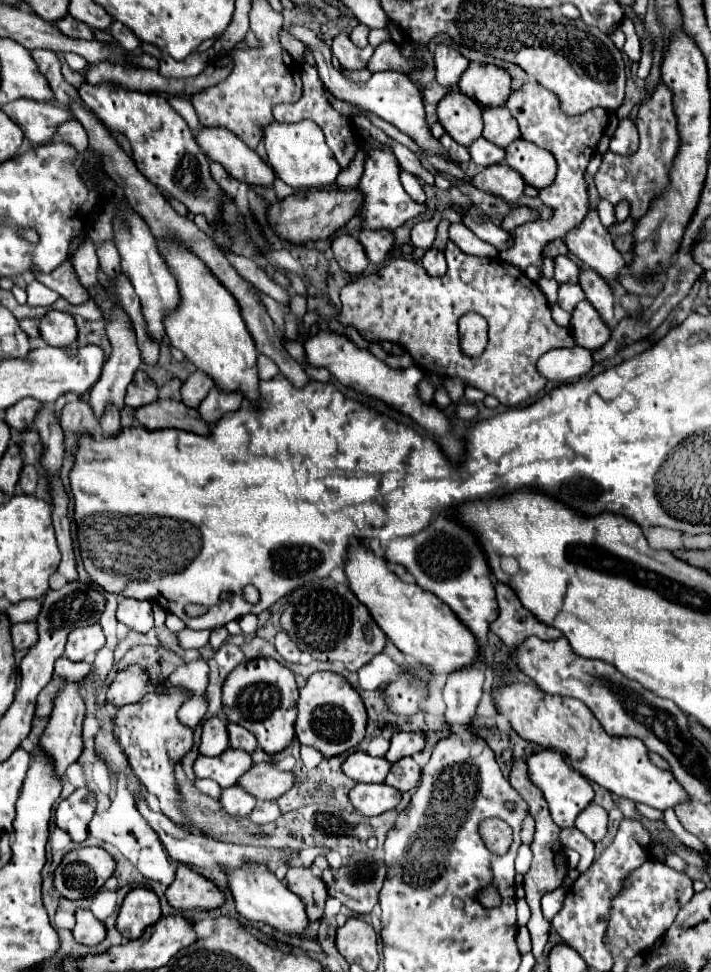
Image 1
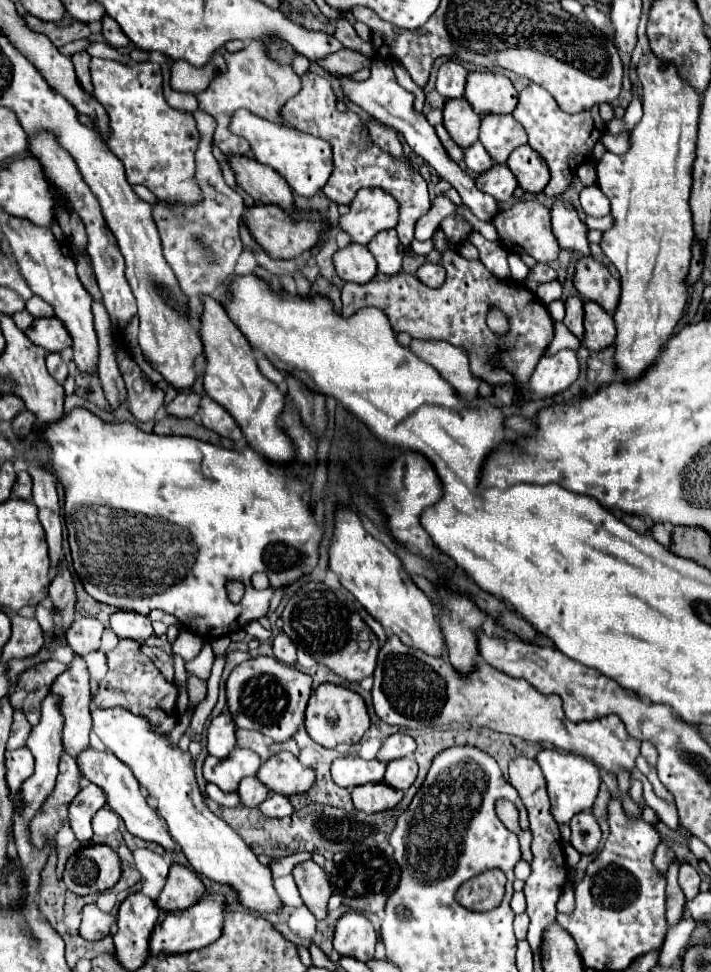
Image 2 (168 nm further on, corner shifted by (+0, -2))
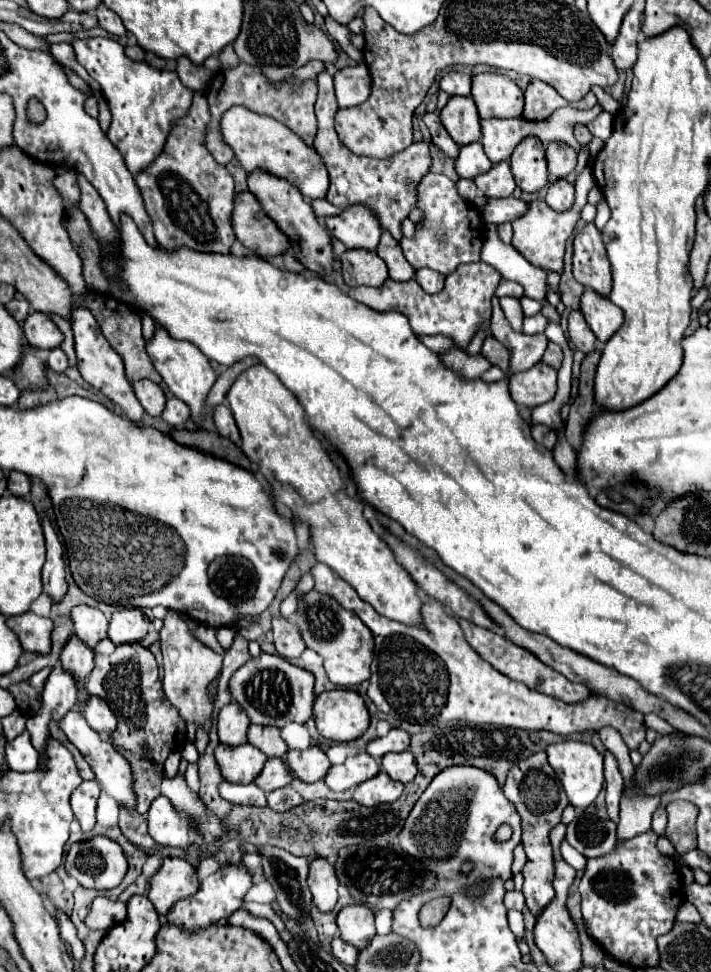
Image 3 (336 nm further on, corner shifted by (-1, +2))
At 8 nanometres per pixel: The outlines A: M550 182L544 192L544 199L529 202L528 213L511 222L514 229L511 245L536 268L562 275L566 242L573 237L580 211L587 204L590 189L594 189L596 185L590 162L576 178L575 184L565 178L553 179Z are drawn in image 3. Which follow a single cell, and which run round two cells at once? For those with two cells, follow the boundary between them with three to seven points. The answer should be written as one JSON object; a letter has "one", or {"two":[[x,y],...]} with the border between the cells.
{"A":{"two":[[575,184],[574,199],[571,205],[564,210],[555,210],[544,199]]}}

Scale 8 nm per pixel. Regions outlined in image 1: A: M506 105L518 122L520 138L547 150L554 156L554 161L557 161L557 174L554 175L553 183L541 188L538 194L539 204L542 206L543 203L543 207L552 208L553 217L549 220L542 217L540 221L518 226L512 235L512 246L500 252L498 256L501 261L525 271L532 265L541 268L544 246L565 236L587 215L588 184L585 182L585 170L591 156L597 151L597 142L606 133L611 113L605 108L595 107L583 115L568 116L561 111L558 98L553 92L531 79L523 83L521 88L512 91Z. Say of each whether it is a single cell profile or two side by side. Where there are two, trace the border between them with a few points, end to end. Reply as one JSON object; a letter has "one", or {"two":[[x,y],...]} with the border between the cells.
{"A":"one"}

